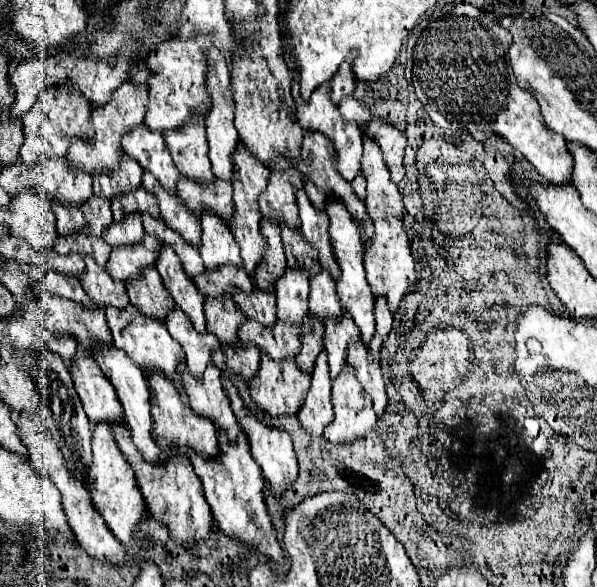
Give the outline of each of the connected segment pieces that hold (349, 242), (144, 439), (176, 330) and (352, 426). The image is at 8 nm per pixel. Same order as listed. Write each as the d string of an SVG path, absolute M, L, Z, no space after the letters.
M331 199L331 203L327 203L327 215L329 215L329 237L333 243L333 255L339 263L341 269L341 279L337 281L337 293L341 299L341 307L355 319L363 343L369 343L373 333L375 333L375 317L373 317L373 295L371 289L367 287L367 279L365 279L365 267L363 267L363 247L359 241L359 229L353 223L351 215L347 213L347 209L343 207L343 203L339 203L339 199Z
M103 347L103 351L99 351L99 355L95 355L95 361L99 363L99 367L103 367L103 373L109 377L109 381L117 389L119 401L123 405L123 417L125 417L125 423L129 425L129 429L133 433L135 445L143 451L143 455L149 461L159 461L161 451L151 437L153 419L151 419L151 411L149 411L149 387L147 387L147 379L145 379L143 369L137 367L135 363L131 363L129 355L125 351L119 351L117 347Z
M177 307L167 317L165 325L167 325L171 337L183 347L189 371L199 379L203 375L207 363L211 361L211 351L221 345L219 339L215 339L215 335L211 335L209 331L205 331L205 333L195 331L193 323Z
M349 363L333 379L331 403L335 419L323 433L331 443L351 443L375 427L377 415L373 411L371 397L363 391L363 387L359 387Z

